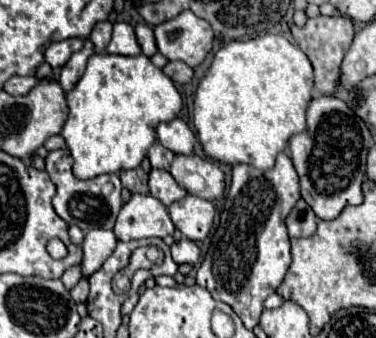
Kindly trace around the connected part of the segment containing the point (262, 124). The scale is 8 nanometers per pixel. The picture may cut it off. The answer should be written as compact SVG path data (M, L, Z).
M263 34L251 40L233 40L213 56L211 68L197 86L193 126L205 156L221 164L249 164L271 170L277 154L293 134L305 130L305 110L313 90L313 68L305 52L279 34Z

